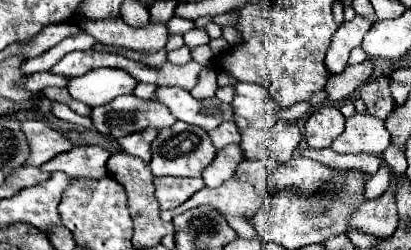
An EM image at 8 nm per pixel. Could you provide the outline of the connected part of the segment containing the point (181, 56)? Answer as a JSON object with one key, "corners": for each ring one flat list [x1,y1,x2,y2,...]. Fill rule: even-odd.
{"corners":[[187,46,179,48,179,50,173,50,167,54,169,56,169,62,171,64,185,64,185,62,191,62,191,52]]}

